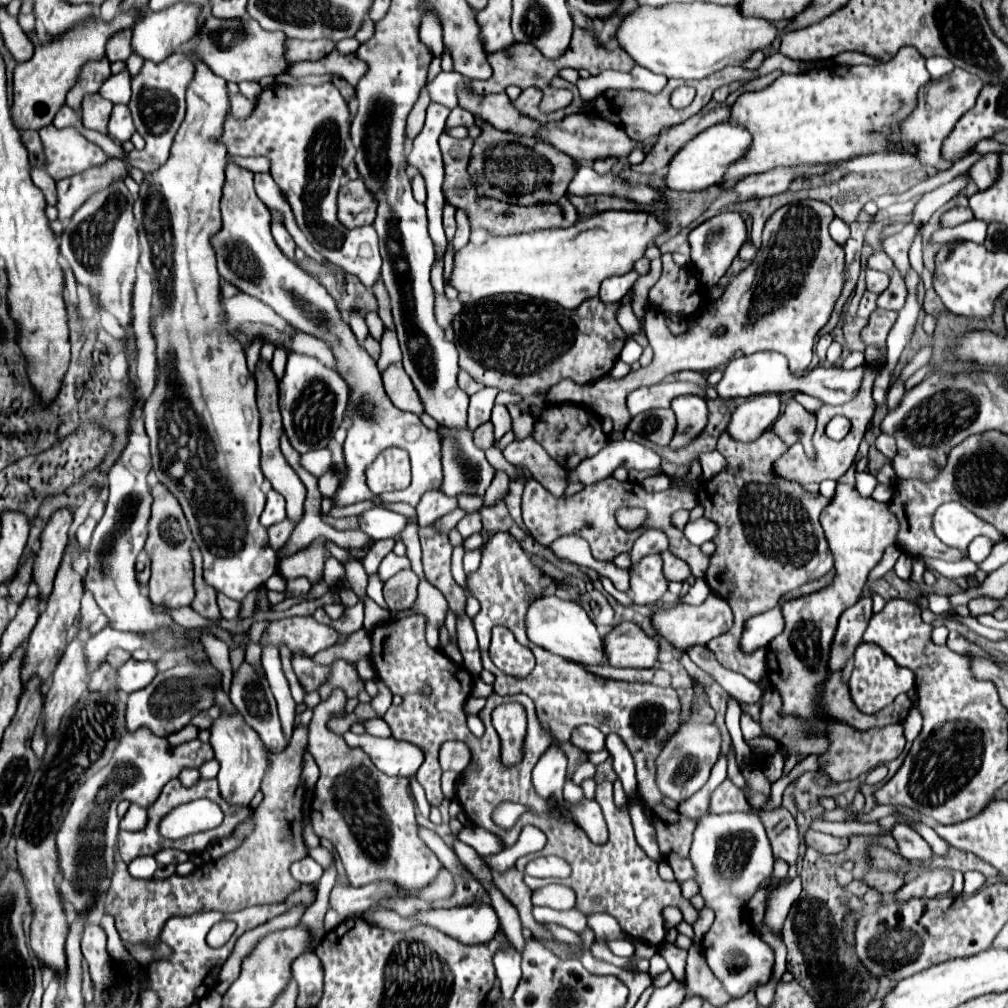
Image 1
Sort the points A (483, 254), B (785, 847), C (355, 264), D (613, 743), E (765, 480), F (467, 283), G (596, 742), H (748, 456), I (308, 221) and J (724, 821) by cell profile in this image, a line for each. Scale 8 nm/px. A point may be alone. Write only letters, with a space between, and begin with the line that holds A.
A F
B
C I
D
E H
G
J

